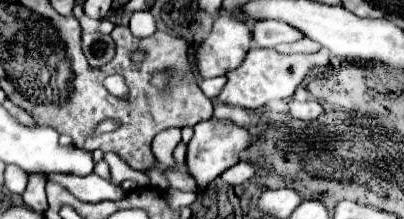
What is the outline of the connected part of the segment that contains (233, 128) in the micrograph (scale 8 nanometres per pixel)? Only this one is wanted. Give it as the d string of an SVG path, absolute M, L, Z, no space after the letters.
M210 118L210 120L202 120L194 126L194 138L188 144L188 156L186 156L186 166L188 172L196 178L198 188L206 190L206 186L220 176L224 170L232 168L238 160L240 160L240 152L246 150L250 144L254 144L258 140L258 134L254 130L246 130L230 120L218 120L218 118Z

